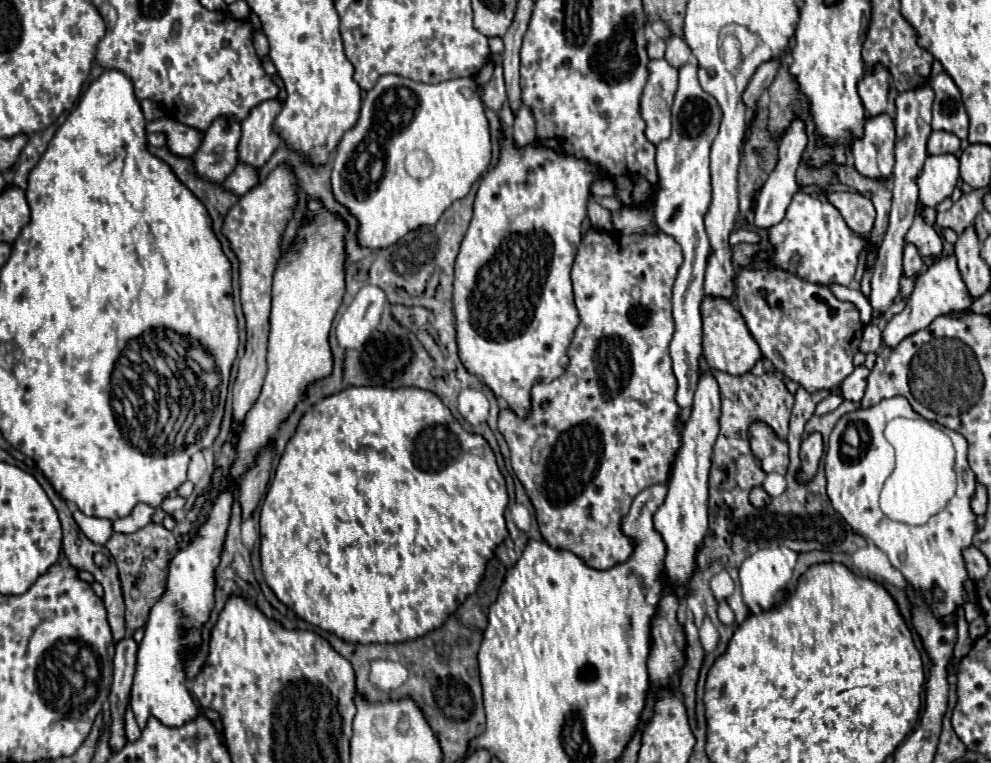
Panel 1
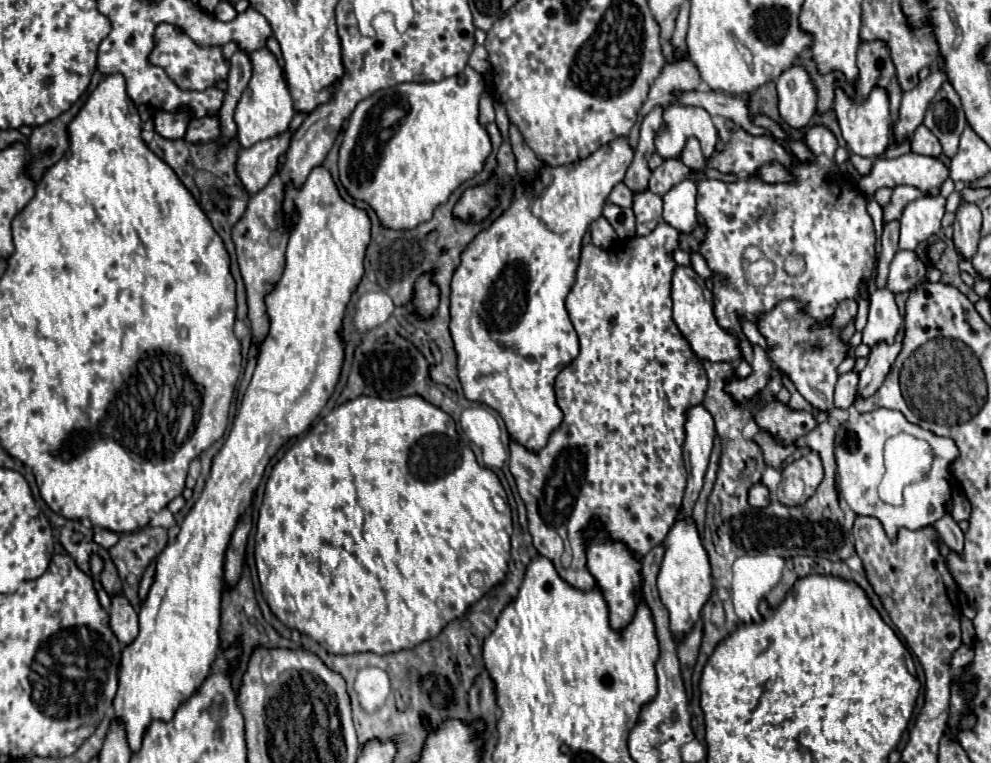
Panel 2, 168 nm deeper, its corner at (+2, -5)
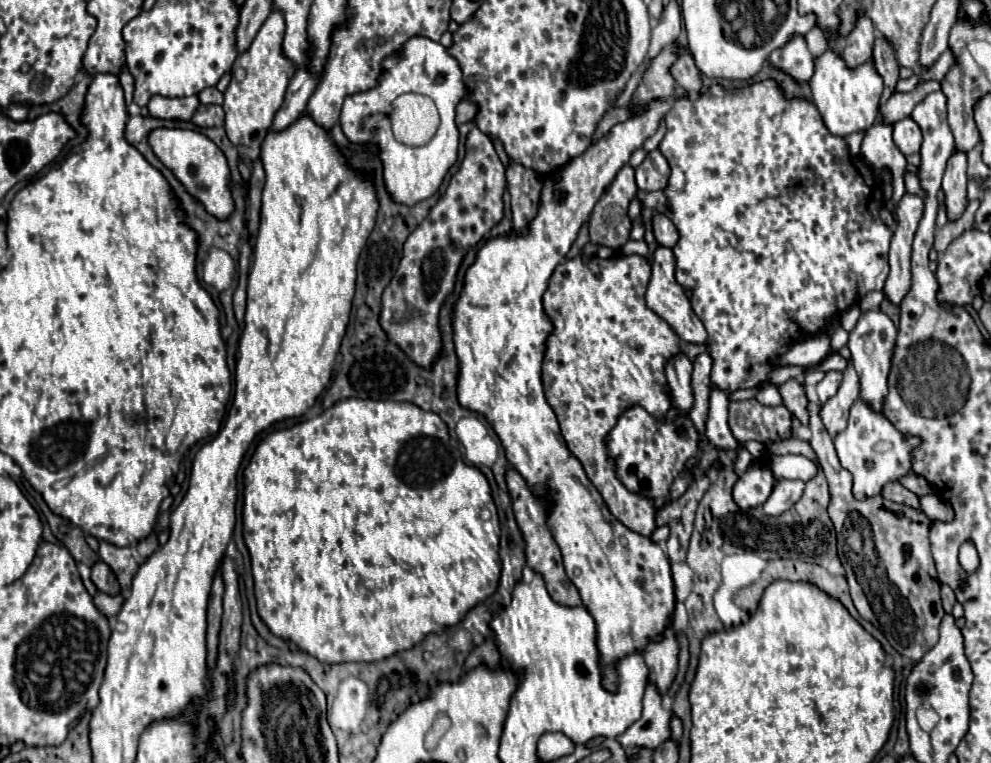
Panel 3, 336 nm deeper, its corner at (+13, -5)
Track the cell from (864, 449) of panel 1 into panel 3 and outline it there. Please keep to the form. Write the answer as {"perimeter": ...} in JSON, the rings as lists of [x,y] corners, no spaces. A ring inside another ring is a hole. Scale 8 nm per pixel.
{"perimeter":[[[857,400],[851,406],[847,428],[835,436],[833,444],[841,466],[853,474],[855,498],[867,500],[871,496],[879,496],[885,484],[899,482],[899,478],[913,472],[915,458],[911,452],[921,446],[921,438],[901,434],[881,412],[875,412],[861,400]]]}

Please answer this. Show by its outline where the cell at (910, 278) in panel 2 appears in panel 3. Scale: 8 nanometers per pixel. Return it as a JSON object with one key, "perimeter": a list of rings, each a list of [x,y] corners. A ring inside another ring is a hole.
{"perimeter":[[[875,290],[875,292],[867,292],[861,300],[859,300],[859,306],[861,306],[861,310],[865,312],[867,308],[877,308],[879,304],[881,304],[881,300],[885,298],[885,294],[883,294],[883,290]]]}

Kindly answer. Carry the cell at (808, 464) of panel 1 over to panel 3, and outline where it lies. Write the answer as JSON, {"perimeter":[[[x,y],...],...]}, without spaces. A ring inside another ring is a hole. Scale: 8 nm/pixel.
{"perimeter":[[[777,480],[771,496],[763,504],[763,512],[769,516],[779,516],[803,496],[803,490],[805,490],[803,480]]]}

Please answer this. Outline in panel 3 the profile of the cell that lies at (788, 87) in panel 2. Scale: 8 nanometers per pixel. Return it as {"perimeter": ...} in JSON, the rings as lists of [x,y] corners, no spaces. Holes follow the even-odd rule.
{"perimeter":[[[795,36],[795,40],[787,44],[787,48],[777,48],[769,56],[771,66],[789,74],[797,84],[807,84],[811,80],[813,70],[815,70],[813,60],[815,58],[807,50],[803,36]]]}

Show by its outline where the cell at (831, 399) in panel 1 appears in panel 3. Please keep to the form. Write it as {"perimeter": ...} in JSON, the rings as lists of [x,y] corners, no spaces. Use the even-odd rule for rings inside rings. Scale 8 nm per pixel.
{"perimeter":[[[755,398],[737,400],[729,406],[729,426],[733,436],[745,444],[757,440],[763,446],[793,438],[791,412],[781,406],[763,406]]]}

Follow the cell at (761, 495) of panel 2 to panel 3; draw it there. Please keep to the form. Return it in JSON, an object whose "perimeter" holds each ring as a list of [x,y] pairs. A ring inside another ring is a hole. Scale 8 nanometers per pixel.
{"perimeter":[[[755,462],[751,468],[747,468],[747,472],[737,480],[735,488],[733,488],[733,500],[737,502],[739,508],[747,510],[747,508],[755,508],[761,506],[773,488],[775,476],[771,474],[771,470],[767,468],[767,464],[763,462]]]}

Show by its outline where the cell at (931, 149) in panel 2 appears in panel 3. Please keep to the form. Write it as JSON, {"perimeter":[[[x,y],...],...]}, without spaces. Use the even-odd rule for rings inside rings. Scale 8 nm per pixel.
{"perimeter":[[[905,118],[905,120],[895,122],[895,126],[893,126],[893,140],[895,140],[897,148],[899,148],[905,156],[919,154],[921,144],[923,144],[921,130],[919,130],[919,126],[917,126],[911,118]]]}

